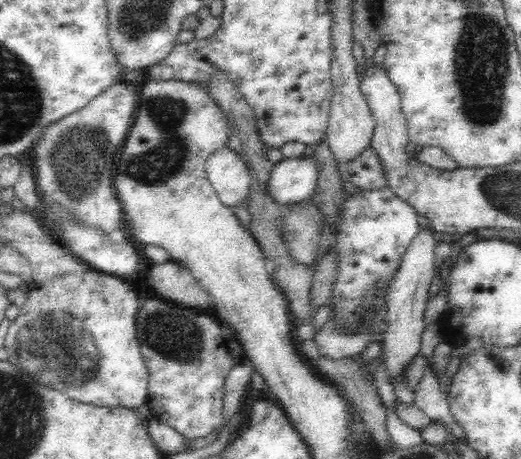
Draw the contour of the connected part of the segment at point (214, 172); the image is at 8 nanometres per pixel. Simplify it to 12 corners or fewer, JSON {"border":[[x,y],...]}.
{"border":[[225,145],[205,168],[221,204],[247,208],[251,175]]}

